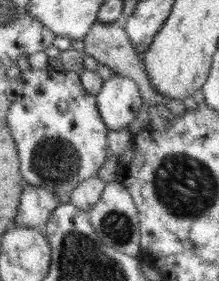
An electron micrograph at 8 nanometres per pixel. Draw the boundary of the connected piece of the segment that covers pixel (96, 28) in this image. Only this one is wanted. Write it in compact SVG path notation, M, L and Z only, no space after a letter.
M96 20L92 24L90 31L82 40L84 42L84 53L88 55L88 59L94 57L100 65L107 65L114 74L129 77L132 81L135 81L136 85L139 87L141 98L143 99L143 105L139 109L137 117L132 121L132 124L128 126L128 131L132 135L139 133L140 129L149 129L148 111L151 105L166 107L168 112L175 116L180 116L187 111L183 100L170 99L169 97L166 98L163 95L160 95L158 90L149 82L149 77L145 72L143 62L138 59L138 51L136 51L135 47L132 45L124 26L118 26L115 22L102 22Z

